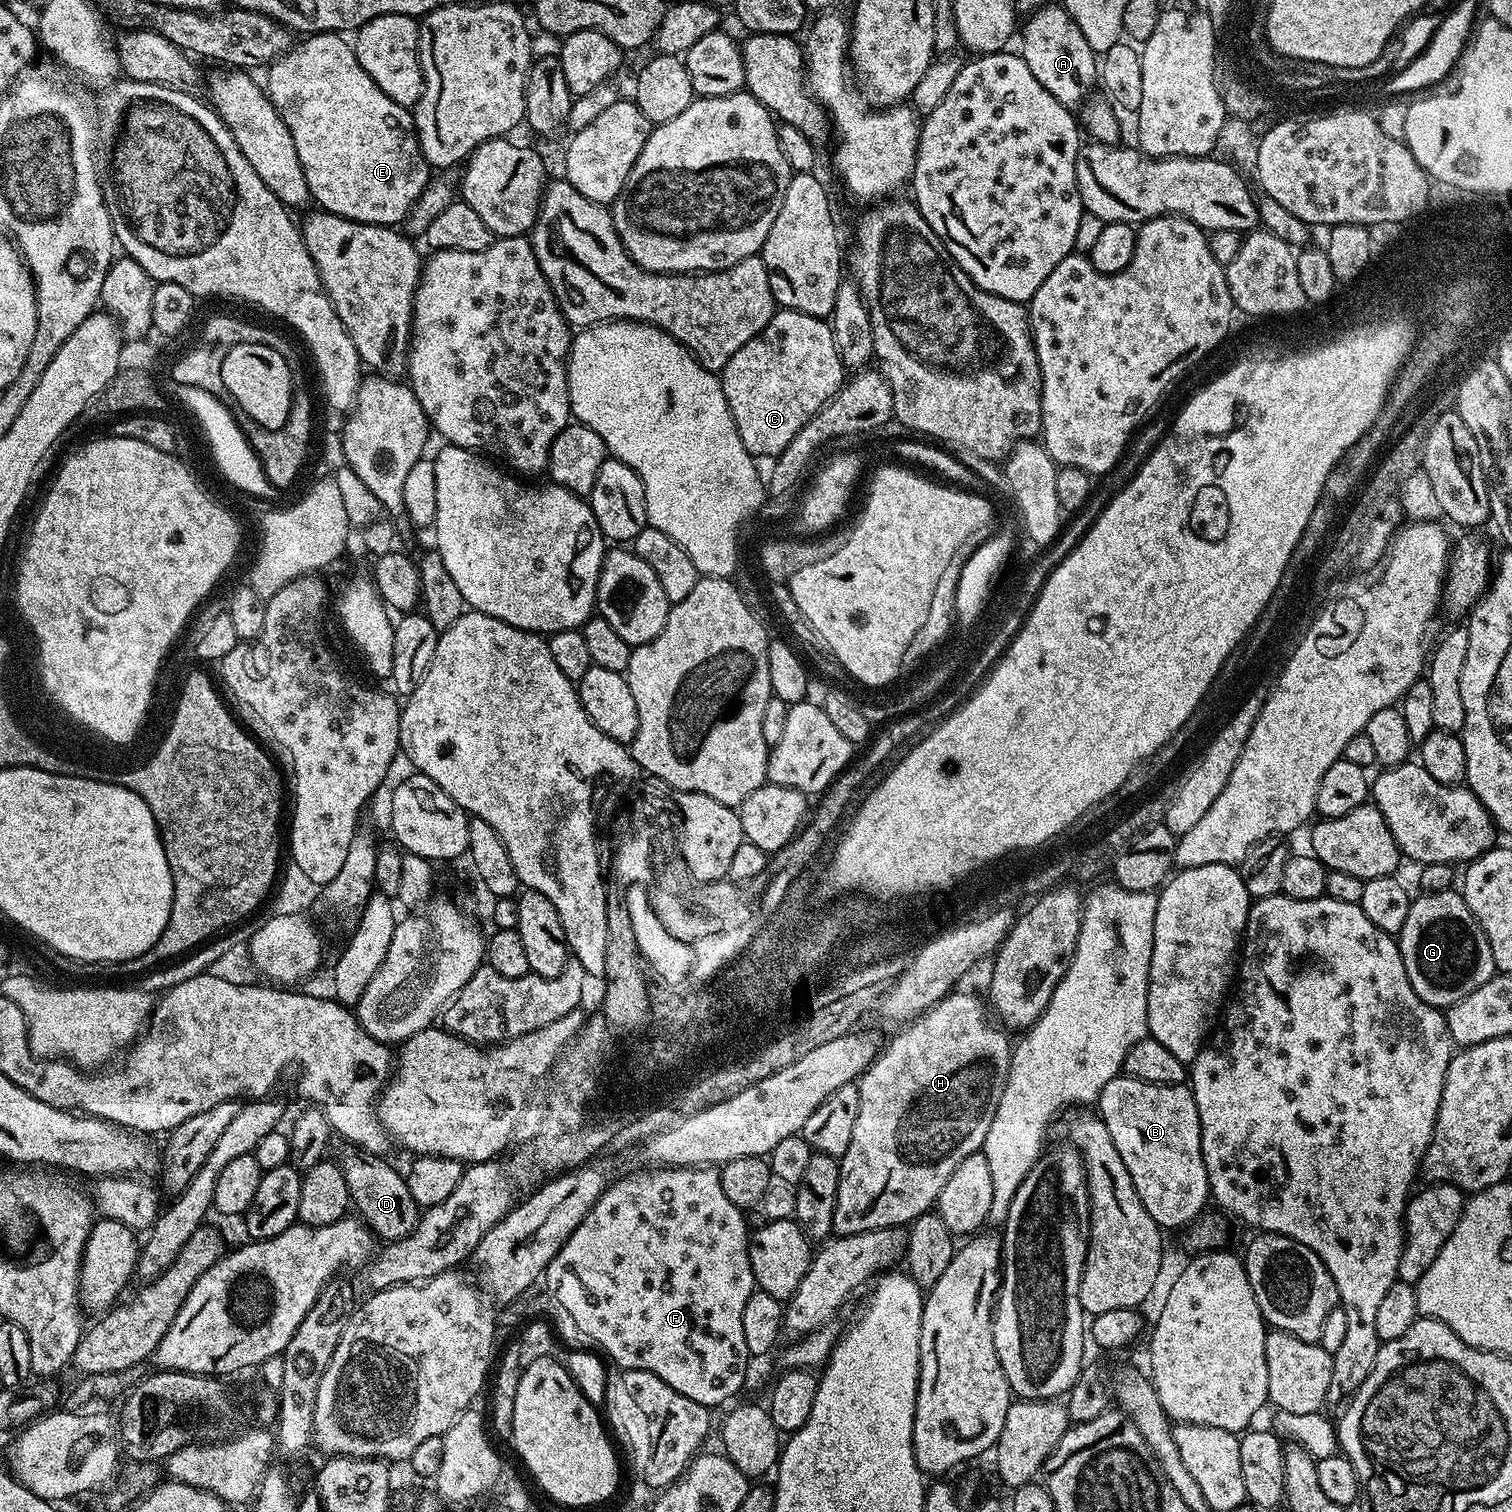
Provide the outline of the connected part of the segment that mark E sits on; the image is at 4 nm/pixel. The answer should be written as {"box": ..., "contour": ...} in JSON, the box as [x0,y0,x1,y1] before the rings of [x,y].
{"box":[267,32,430,226],"contour":[[[314,32],[303,37],[292,47],[267,65],[268,101],[278,110],[282,122],[294,138],[294,150],[298,150],[298,162],[302,162],[302,174],[306,174],[306,186],[312,200],[323,211],[333,212],[356,220],[360,224],[386,224],[400,226],[408,212],[420,200],[420,195],[430,181],[430,165],[422,154],[416,137],[416,121],[409,109],[394,102],[362,70],[355,47],[348,44],[338,32]]]}

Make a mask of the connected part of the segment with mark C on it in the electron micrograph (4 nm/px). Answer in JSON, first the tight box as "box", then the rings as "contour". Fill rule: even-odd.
{"box":[719,310,846,458],"contour":[[[778,310],[756,337],[746,342],[738,354],[729,358],[719,377],[722,394],[726,394],[726,402],[734,418],[734,426],[738,426],[742,446],[746,446],[754,458],[775,458],[782,450],[786,450],[786,446],[790,446],[790,442],[794,442],[794,434],[798,434],[798,430],[802,430],[802,426],[806,426],[806,422],[821,412],[843,388],[846,369],[827,319],[791,310]]]}

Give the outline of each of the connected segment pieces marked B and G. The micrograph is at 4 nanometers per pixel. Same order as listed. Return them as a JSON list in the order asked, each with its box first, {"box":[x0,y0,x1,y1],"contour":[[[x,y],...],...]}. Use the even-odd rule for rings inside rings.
[{"box":[1098,1074,1210,1230],"contour":[[[1121,1074],[1106,1082],[1098,1101],[1098,1115],[1106,1130],[1110,1130],[1110,1138],[1118,1154],[1122,1154],[1126,1170],[1130,1170],[1130,1182],[1134,1182],[1134,1190],[1138,1190],[1138,1198],[1142,1198],[1142,1206],[1146,1206],[1146,1214],[1150,1214],[1162,1230],[1187,1229],[1205,1211],[1204,1203],[1210,1200],[1208,1175],[1200,1145],[1200,1115],[1191,1087],[1187,1083],[1142,1082]]]},{"box":[1398,890,1497,1010],"contour":[[[1456,890],[1425,891],[1420,897],[1417,895],[1410,906],[1410,914],[1406,914],[1406,923],[1398,934],[1398,943],[1402,962],[1406,966],[1406,978],[1410,978],[1414,994],[1418,994],[1422,1002],[1441,1010],[1454,1007],[1468,994],[1474,994],[1478,986],[1490,982],[1490,978],[1497,975],[1494,954],[1490,954],[1490,942],[1482,926],[1478,926],[1470,906],[1466,906],[1463,895]]]}]

